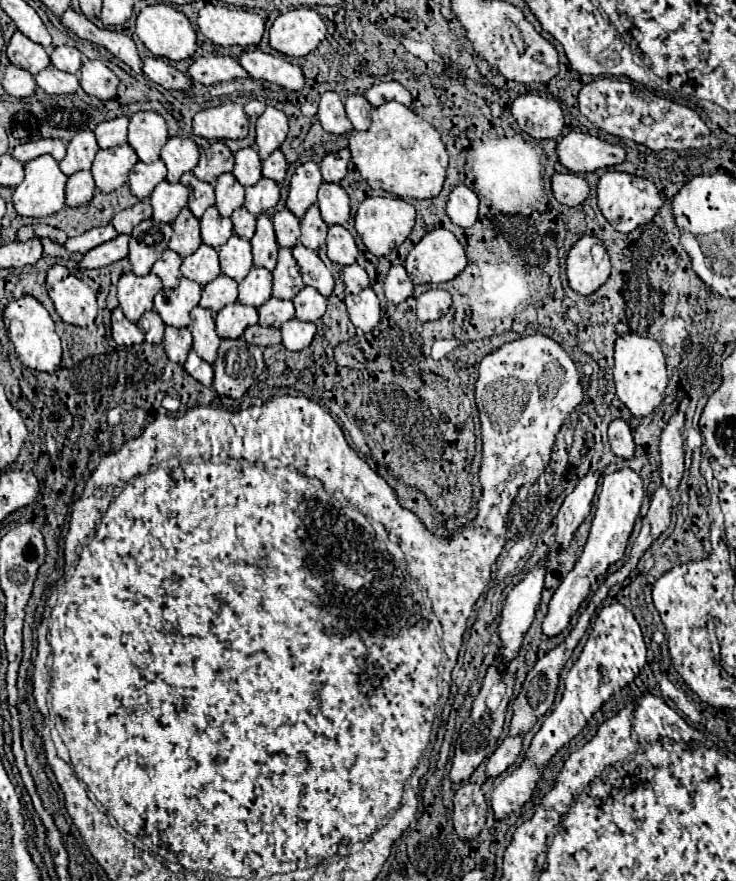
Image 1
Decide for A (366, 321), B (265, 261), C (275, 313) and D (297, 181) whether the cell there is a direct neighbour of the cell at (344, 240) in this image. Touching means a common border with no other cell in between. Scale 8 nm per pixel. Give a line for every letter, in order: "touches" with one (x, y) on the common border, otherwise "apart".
A: apart
B: apart
C: apart
D: apart

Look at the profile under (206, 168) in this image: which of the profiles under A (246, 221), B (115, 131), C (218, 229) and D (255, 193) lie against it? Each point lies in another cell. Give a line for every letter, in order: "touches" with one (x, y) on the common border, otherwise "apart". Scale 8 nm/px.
A: apart
B: apart
C: apart
D: apart

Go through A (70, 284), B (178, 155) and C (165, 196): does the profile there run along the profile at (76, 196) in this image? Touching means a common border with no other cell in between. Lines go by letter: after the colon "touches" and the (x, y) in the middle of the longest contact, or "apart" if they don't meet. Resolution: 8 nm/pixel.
A: apart
B: apart
C: apart

